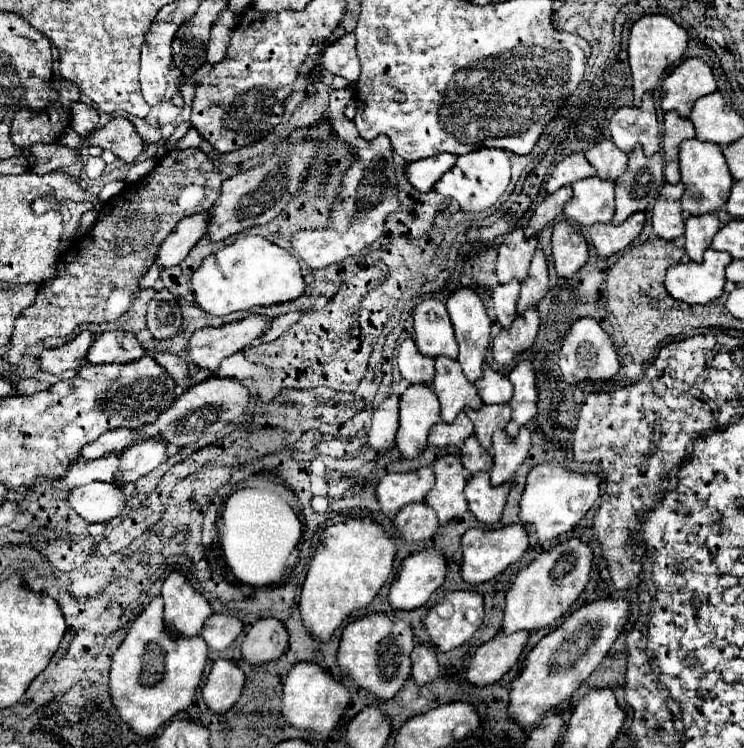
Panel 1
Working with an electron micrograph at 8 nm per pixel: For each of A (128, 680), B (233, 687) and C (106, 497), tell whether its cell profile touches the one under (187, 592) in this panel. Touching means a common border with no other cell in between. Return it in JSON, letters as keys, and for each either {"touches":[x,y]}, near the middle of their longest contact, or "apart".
{"A":{"touches":[167,628]},"B":"apart","C":"apart"}

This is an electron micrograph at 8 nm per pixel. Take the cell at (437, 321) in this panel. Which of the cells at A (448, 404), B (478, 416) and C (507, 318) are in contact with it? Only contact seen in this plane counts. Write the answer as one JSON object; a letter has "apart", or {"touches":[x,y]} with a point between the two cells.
{"A":{"touches":[446,356]},"B":"apart","C":"apart"}

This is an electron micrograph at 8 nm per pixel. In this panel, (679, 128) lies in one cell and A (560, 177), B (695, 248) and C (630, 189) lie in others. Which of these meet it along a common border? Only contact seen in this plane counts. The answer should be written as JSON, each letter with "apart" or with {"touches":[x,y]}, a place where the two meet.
{"A":"apart","B":"apart","C":{"touches":[664,166]}}

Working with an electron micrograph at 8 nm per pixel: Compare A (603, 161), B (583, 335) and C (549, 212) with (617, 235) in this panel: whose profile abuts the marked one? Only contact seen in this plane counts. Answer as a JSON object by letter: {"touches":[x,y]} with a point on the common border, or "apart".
{"A":"apart","B":"apart","C":"apart"}

